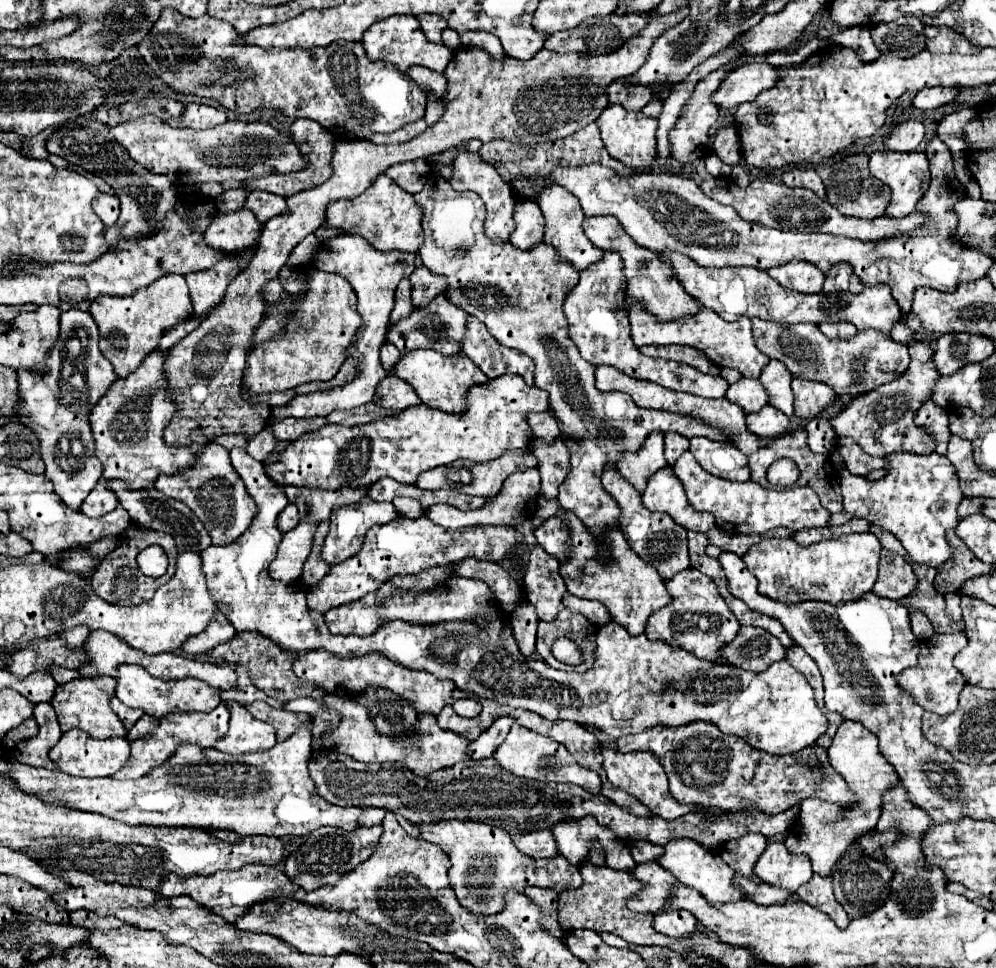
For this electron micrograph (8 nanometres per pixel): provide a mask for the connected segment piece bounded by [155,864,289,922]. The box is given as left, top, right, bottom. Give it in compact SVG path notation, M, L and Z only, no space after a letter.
M251 864L239 870L221 870L215 872L213 876L189 876L189 878L181 878L181 876L167 876L159 888L155 890L157 896L161 898L175 898L175 896L191 896L197 904L201 904L203 908L207 908L213 914L221 914L225 916L227 922L237 920L239 916L243 916L249 906L267 900L267 898L275 898L275 896L283 896L281 888L283 884L287 884L289 878L273 868L273 866L265 866L265 864Z

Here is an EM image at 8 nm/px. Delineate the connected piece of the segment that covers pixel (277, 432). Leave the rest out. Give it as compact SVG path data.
M287 418L287 420L279 420L271 424L273 436L277 440L287 440L293 442L297 440L301 434L317 430L321 426L325 426L327 420L325 418Z

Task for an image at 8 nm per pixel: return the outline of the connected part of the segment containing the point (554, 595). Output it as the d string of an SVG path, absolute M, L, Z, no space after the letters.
M535 546L529 554L527 572L523 584L527 590L527 600L535 606L539 620L553 622L557 614L565 608L563 594L567 592L565 582L559 574L559 564L555 556L549 556L541 546Z

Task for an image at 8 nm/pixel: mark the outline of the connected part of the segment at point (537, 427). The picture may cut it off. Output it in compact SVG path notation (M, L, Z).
M539 412L539 414L529 414L529 426L533 432L533 440L557 440L561 430L551 412Z

